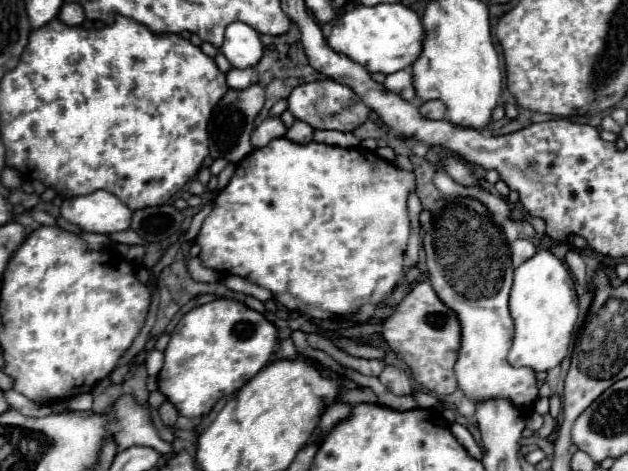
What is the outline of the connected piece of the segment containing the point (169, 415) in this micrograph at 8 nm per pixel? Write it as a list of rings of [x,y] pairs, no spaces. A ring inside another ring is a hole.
[[[164,402],[160,408],[158,408],[158,412],[160,412],[160,418],[162,418],[162,422],[166,424],[166,426],[174,426],[176,424],[176,418],[178,418],[178,410],[174,408],[174,404],[172,402]]]

